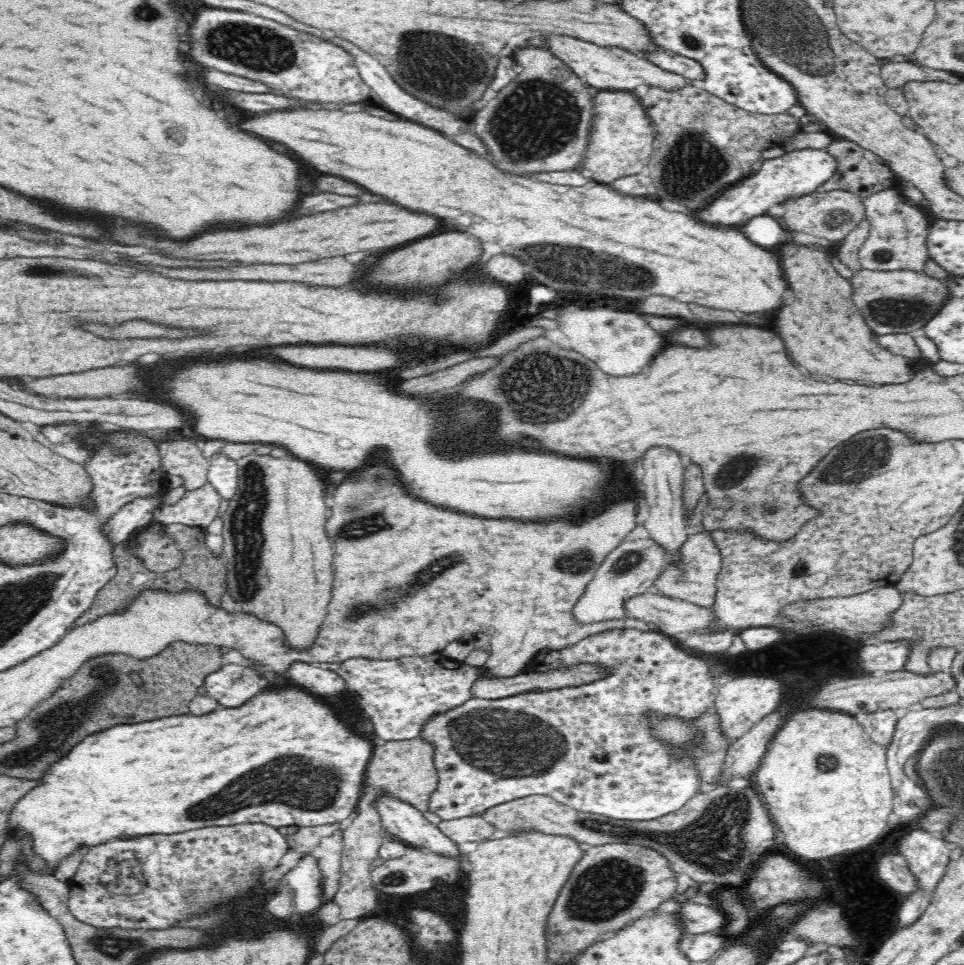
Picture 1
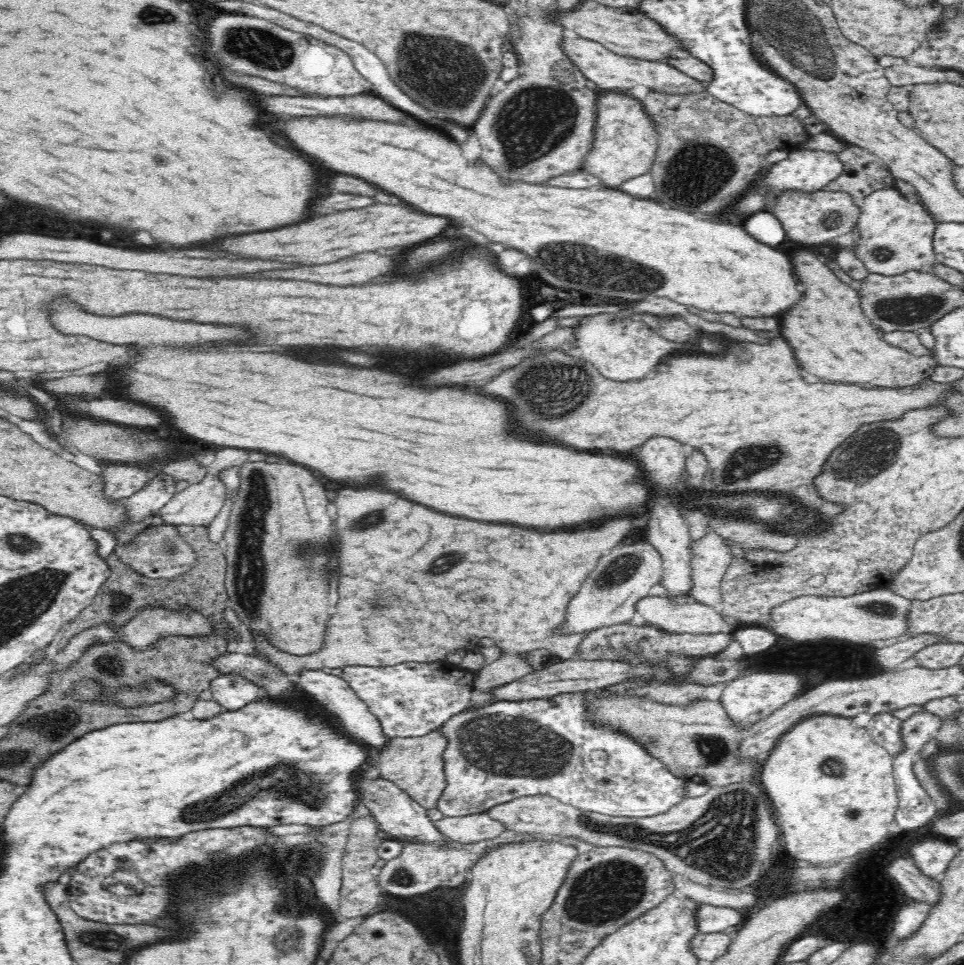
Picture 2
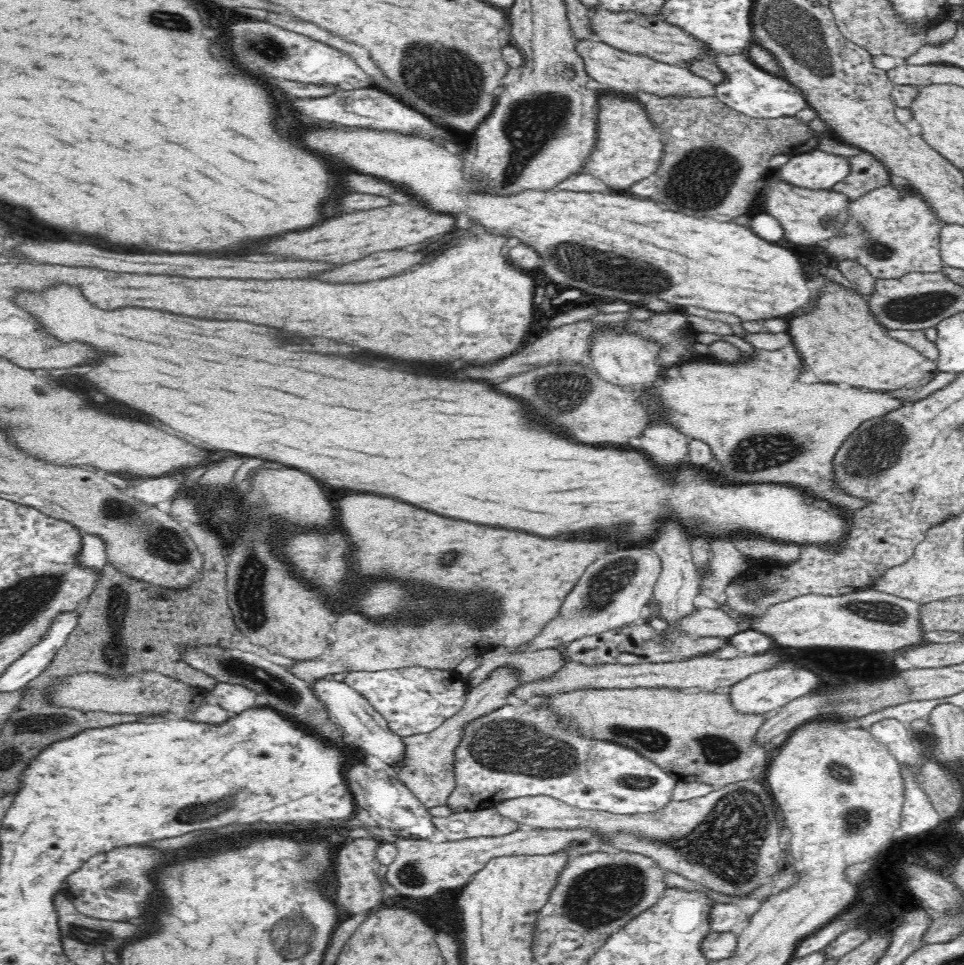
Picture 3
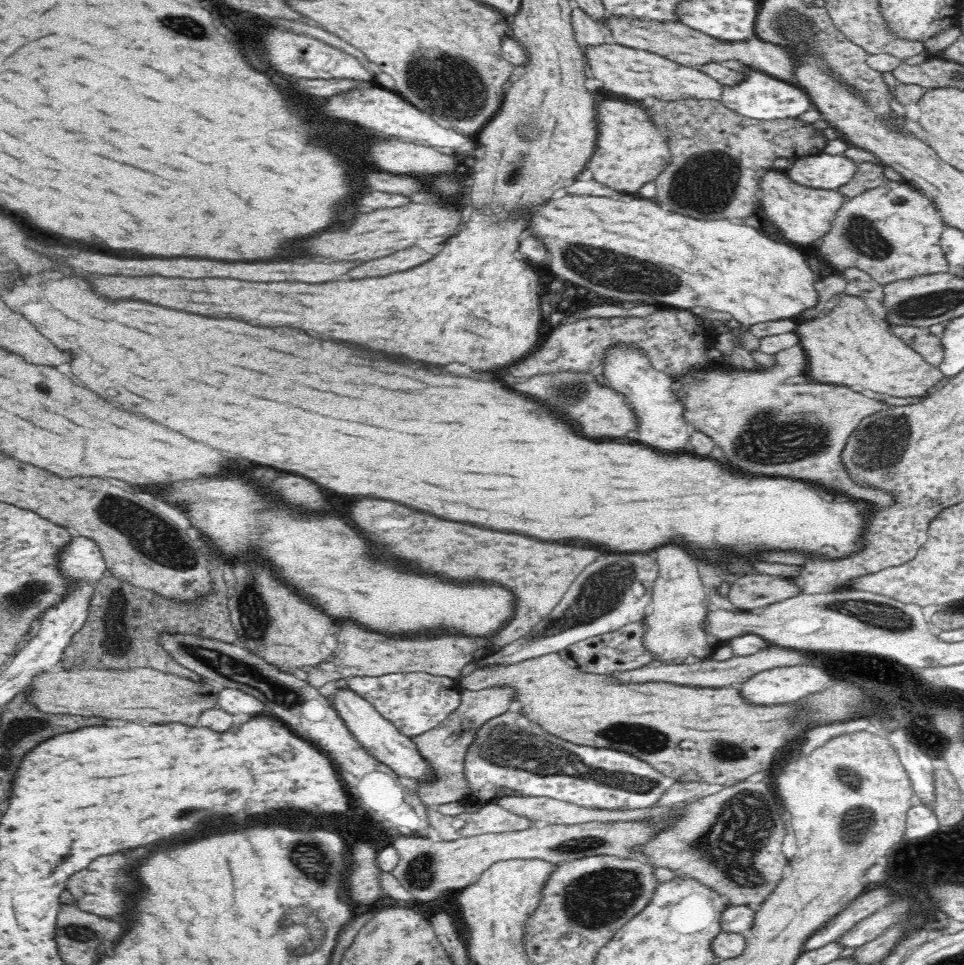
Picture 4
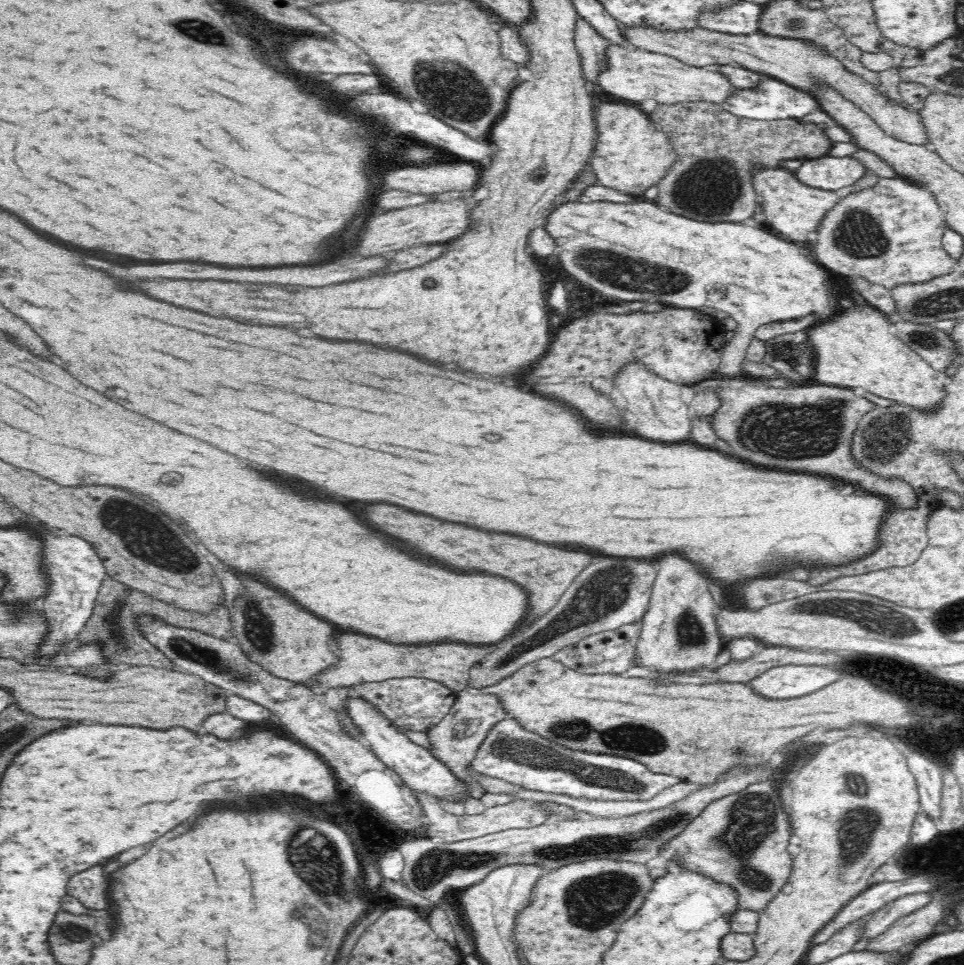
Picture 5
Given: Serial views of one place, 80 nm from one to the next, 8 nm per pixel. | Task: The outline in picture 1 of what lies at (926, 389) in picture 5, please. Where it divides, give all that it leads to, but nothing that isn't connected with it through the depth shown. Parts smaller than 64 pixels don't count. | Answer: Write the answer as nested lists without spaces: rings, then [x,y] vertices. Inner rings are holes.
[[[786,244],[780,248],[780,254],[784,258],[782,268],[794,298],[788,306],[782,306],[780,312],[776,312],[774,328],[786,342],[786,350],[794,362],[814,374],[828,374],[836,380],[904,384],[913,379],[922,358],[896,355],[878,344],[877,334],[866,324],[852,300],[851,283],[848,284],[849,280],[843,279],[826,260],[827,251]]]

